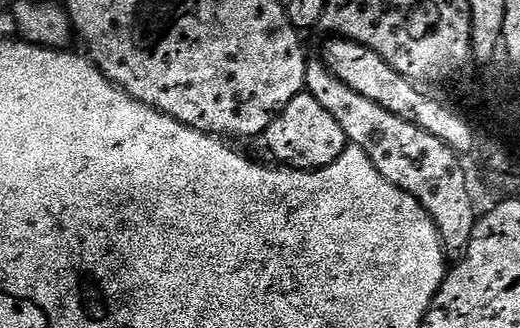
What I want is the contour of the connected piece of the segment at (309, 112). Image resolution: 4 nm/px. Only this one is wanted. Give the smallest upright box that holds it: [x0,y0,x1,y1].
[264,93,348,170]

